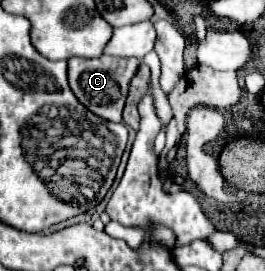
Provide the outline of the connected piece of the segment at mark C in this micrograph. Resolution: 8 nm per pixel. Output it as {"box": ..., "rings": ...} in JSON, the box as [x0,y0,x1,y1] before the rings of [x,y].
{"box":[68,57,140,123],"rings":[[[72,57],[68,61],[68,83],[70,89],[74,91],[74,95],[78,97],[78,101],[92,111],[94,115],[112,121],[112,123],[120,123],[122,121],[122,107],[128,95],[128,83],[132,79],[132,75],[136,73],[140,65],[140,59],[128,59],[128,57],[96,57],[96,59],[84,59],[84,57]]]}

